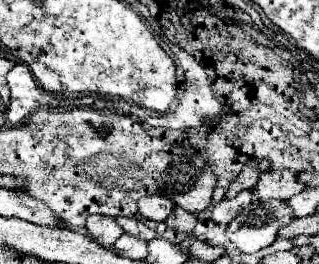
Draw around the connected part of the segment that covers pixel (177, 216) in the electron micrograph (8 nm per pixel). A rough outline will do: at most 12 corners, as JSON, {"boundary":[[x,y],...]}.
{"boundary":[[175,207],[167,217],[167,227],[191,233],[197,215]]}

